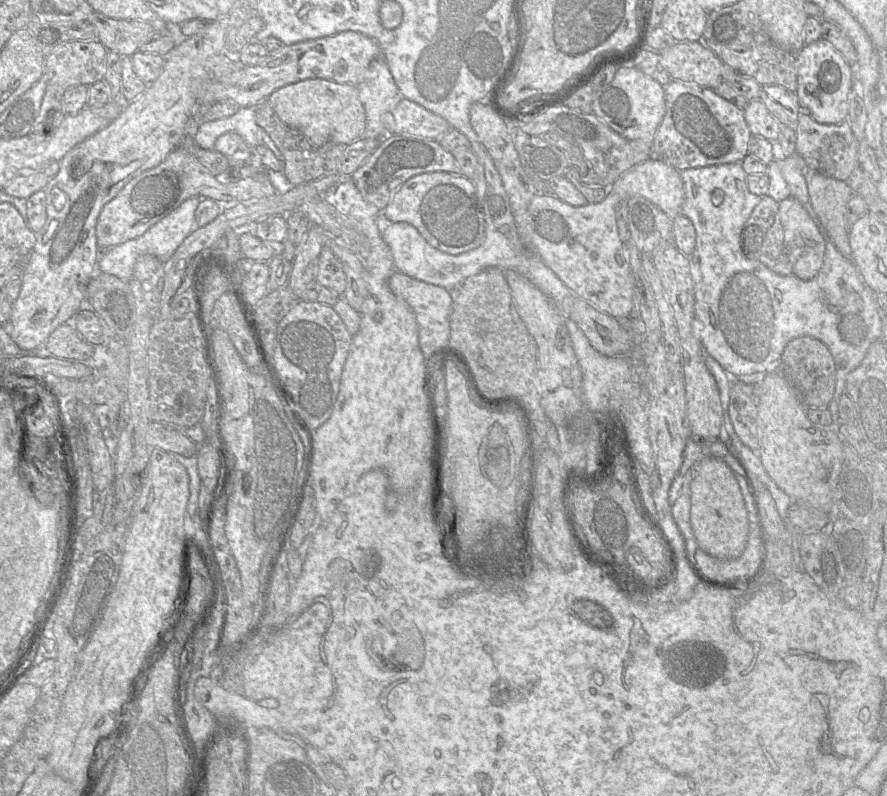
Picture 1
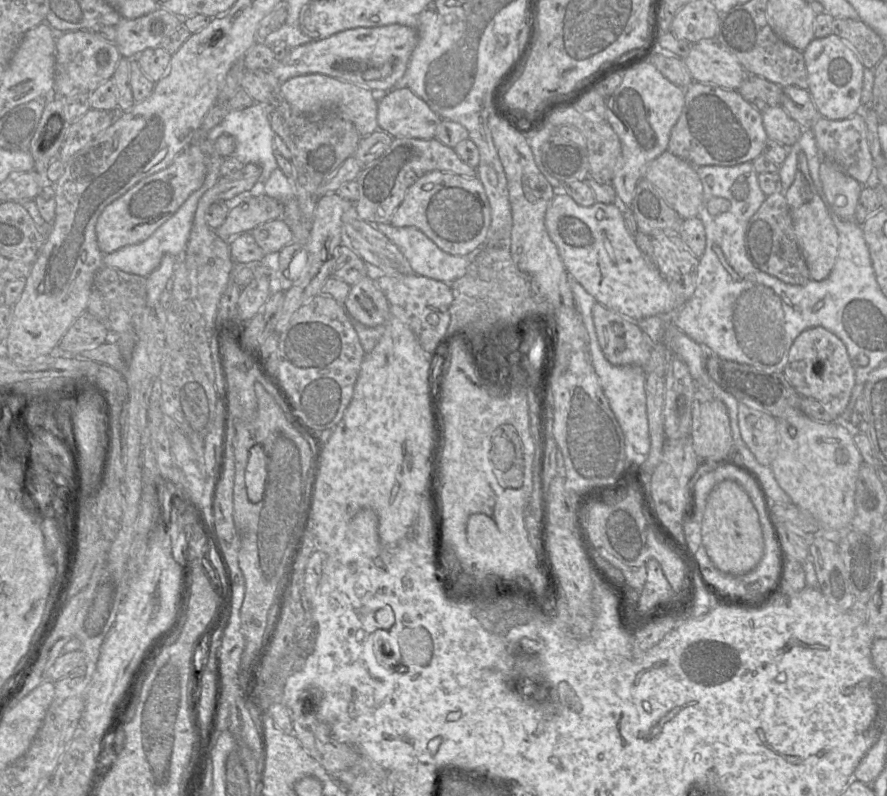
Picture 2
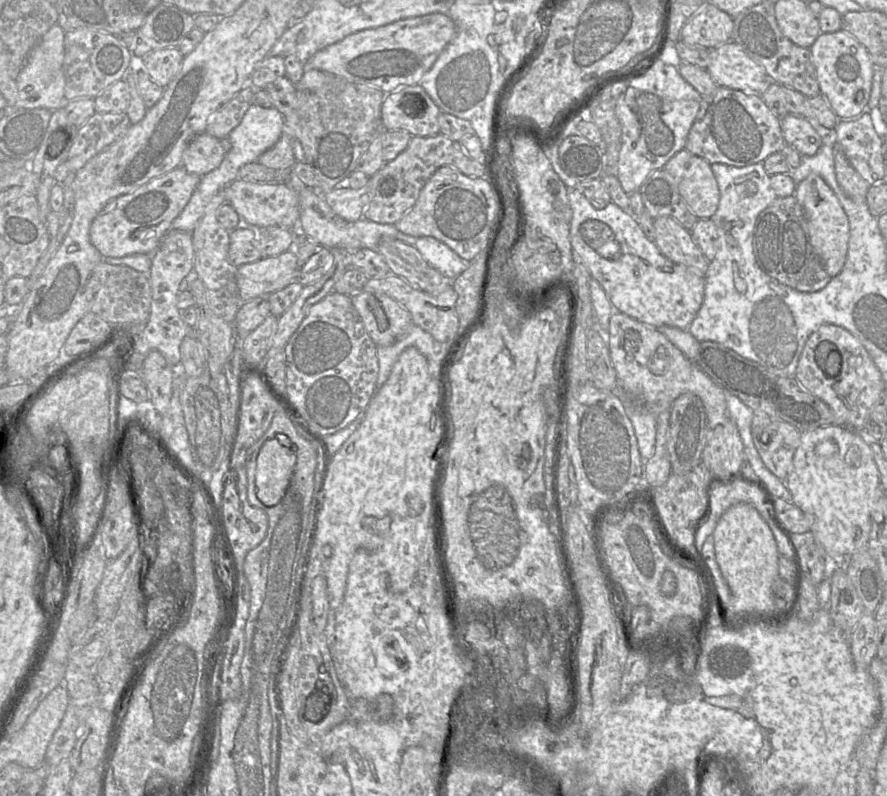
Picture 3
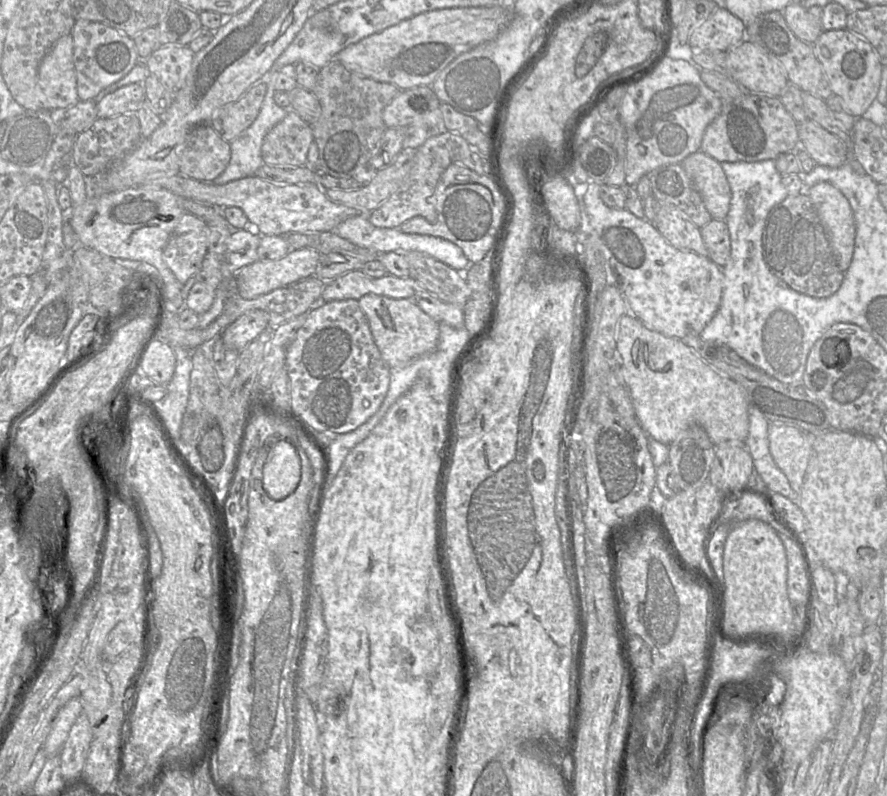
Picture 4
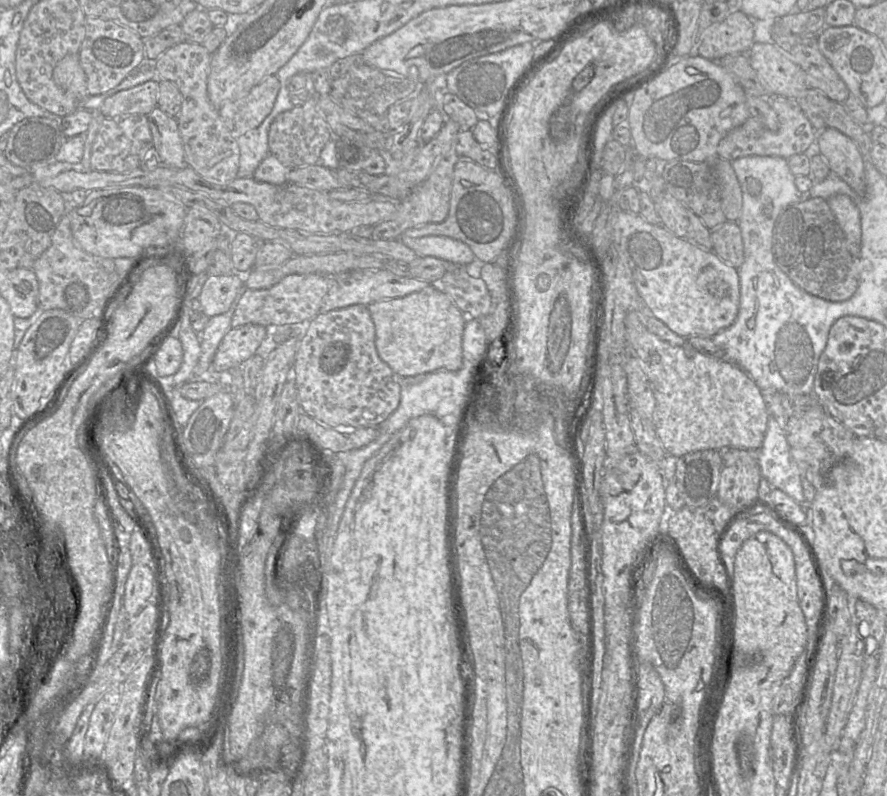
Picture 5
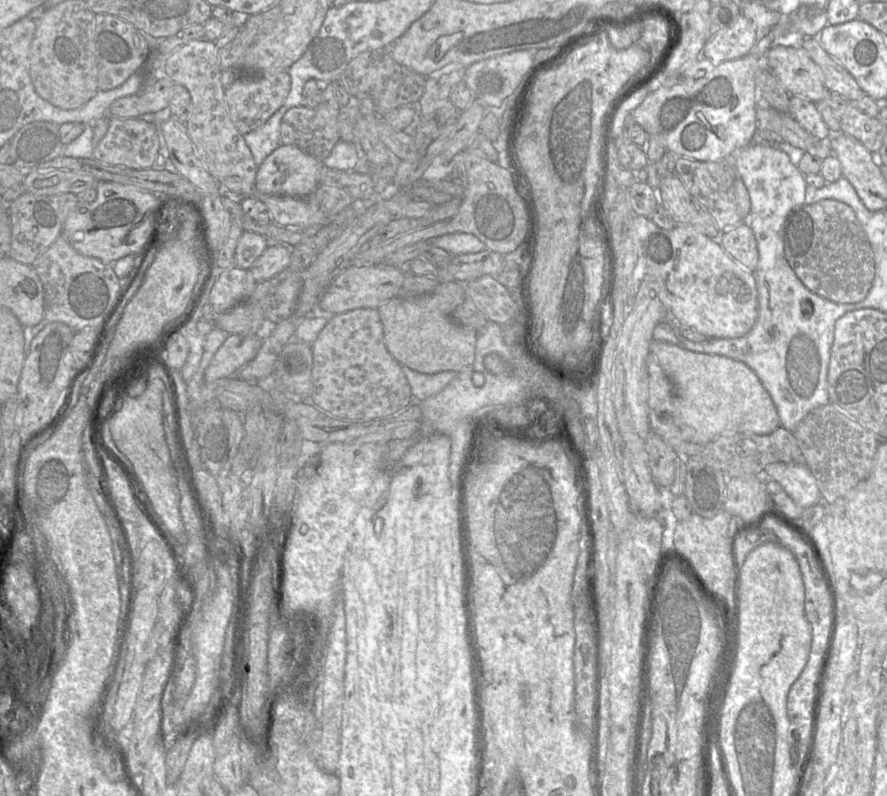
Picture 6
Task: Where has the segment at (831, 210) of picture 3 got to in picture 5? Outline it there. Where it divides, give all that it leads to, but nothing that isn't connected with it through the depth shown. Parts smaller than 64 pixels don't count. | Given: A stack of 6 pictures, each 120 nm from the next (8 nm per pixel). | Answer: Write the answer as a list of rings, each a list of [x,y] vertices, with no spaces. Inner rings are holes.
[[[837,194],[826,200],[843,230],[852,255],[859,257],[861,250],[861,224],[858,207],[850,197]]]

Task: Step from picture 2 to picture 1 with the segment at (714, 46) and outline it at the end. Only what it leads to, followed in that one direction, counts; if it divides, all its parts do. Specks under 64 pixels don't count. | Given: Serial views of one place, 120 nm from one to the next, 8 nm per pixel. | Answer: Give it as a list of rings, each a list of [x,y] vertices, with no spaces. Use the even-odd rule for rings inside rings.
[[[683,41],[659,51],[660,64],[674,81],[715,88],[723,82],[726,65],[712,50],[698,41]]]

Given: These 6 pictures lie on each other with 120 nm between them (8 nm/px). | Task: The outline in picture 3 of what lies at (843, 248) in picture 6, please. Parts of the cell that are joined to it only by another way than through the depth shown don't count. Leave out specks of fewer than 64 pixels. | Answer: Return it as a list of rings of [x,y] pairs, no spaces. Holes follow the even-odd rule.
[[[794,195],[777,197],[757,217],[754,251],[759,267],[780,283],[801,292],[816,292],[831,280],[810,240],[804,209]]]

